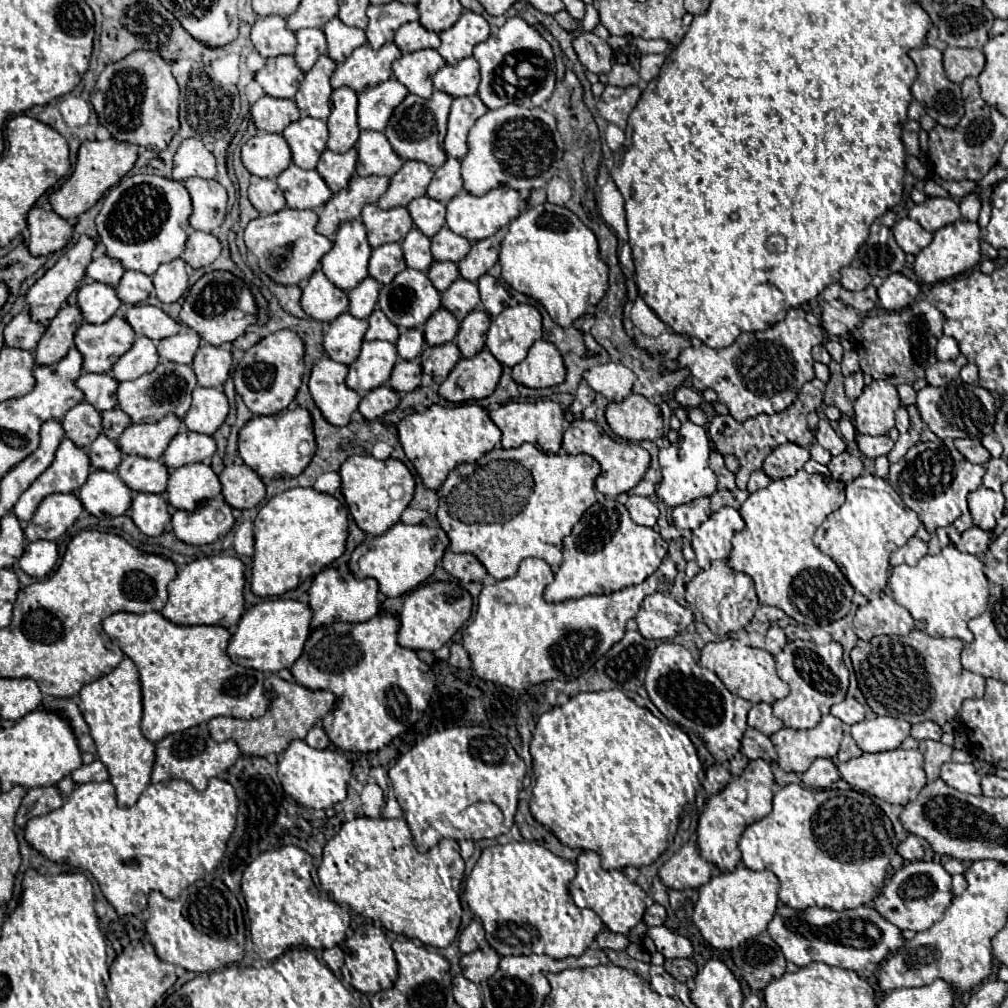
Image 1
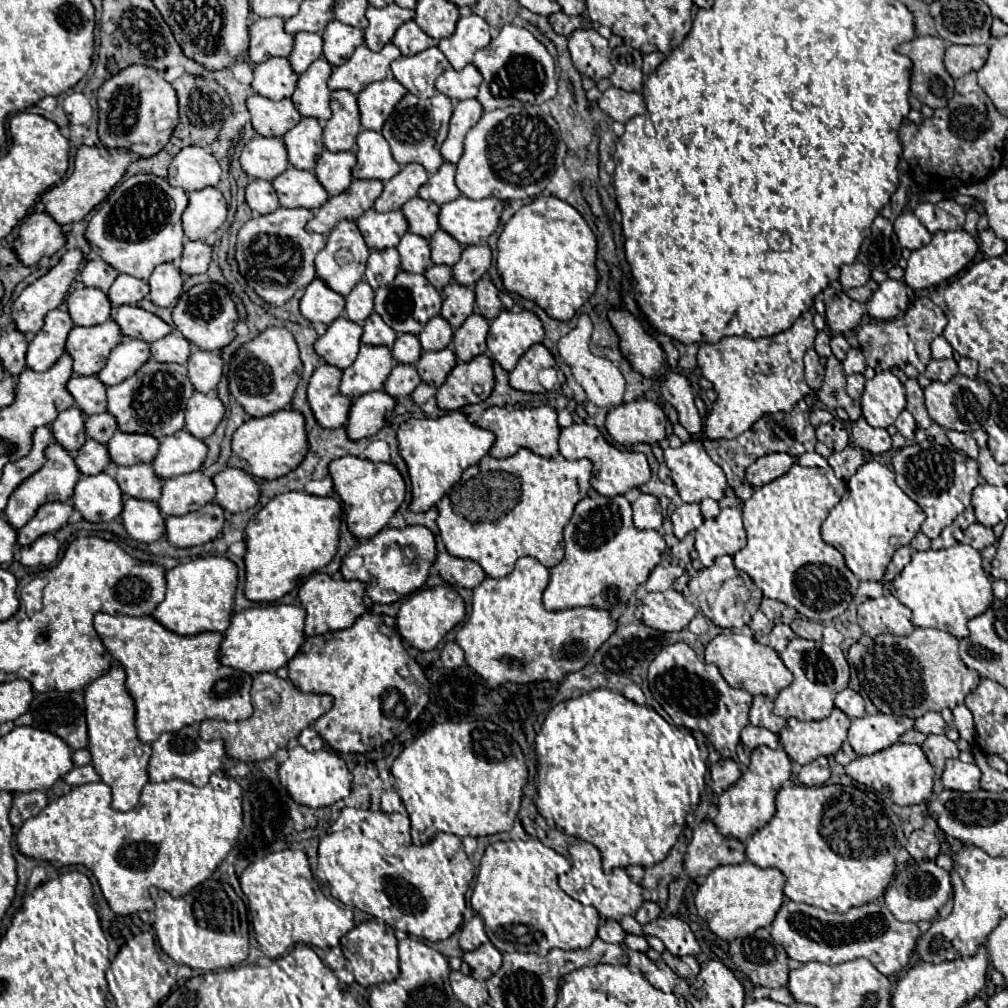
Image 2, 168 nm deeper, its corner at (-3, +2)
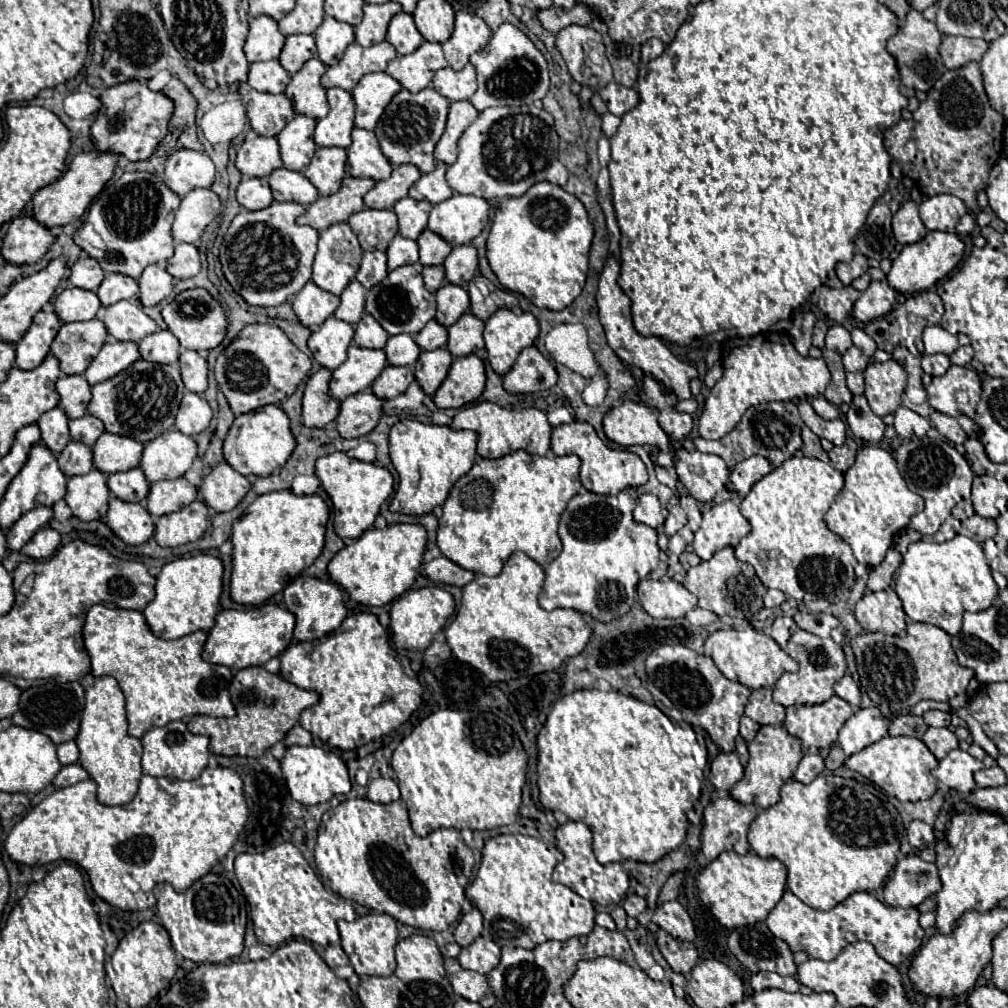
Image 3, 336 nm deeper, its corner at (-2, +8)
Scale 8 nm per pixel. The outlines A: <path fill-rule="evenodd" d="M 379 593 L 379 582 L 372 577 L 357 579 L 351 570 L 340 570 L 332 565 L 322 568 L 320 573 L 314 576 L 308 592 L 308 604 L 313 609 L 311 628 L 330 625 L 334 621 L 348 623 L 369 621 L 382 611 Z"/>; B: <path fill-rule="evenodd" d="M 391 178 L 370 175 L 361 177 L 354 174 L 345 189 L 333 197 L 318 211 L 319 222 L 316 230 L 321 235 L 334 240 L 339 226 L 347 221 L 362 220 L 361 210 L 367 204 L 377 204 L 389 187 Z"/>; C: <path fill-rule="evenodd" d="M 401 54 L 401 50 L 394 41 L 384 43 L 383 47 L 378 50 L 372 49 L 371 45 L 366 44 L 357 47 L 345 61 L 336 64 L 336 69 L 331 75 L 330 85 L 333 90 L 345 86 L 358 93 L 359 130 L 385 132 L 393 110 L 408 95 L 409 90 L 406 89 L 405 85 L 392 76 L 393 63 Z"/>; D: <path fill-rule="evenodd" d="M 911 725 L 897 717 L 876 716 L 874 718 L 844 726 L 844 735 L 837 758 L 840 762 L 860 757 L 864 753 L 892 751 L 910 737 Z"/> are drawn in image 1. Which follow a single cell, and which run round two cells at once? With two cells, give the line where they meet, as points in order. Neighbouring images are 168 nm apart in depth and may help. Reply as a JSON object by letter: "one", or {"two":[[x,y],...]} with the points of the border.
{"A":"one","B":"one","C":{"two":[[392,76],[370,88],[362,90],[358,94]]},"D":{"two":[[849,727],[852,739],[864,751]]}}

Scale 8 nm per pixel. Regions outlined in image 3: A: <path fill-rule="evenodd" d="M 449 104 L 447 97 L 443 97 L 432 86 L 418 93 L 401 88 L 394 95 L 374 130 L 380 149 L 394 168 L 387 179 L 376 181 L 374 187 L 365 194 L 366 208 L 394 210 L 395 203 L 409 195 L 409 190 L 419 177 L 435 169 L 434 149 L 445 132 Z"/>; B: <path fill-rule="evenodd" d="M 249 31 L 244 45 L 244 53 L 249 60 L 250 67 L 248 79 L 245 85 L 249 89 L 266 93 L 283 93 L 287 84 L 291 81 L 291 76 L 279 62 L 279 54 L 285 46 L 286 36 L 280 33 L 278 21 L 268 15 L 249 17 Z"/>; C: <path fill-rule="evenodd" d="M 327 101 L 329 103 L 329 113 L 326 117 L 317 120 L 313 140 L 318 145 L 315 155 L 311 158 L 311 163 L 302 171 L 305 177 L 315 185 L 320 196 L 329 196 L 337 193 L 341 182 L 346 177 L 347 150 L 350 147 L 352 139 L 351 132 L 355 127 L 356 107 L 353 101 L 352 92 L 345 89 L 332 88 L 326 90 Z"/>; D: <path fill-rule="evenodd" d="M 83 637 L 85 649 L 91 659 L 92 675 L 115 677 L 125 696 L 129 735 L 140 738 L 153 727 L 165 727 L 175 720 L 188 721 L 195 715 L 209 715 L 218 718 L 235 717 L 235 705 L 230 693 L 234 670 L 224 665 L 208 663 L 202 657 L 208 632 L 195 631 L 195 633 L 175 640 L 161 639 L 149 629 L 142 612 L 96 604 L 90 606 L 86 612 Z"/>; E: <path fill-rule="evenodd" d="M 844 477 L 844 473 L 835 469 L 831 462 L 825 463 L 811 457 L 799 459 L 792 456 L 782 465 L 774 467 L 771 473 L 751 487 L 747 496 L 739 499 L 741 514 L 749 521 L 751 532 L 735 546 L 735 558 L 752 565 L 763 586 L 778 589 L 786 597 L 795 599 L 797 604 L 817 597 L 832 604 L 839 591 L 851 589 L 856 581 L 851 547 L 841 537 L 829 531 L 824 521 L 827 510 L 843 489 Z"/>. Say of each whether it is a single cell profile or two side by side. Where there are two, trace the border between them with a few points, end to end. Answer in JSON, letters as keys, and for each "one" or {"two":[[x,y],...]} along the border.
{"A":{"two":[[394,166],[411,162],[422,173]]},"B":{"two":[[277,58],[255,61],[250,64]]},"C":{"two":[[318,147],[340,146],[345,149]]},"D":"one","E":"one"}

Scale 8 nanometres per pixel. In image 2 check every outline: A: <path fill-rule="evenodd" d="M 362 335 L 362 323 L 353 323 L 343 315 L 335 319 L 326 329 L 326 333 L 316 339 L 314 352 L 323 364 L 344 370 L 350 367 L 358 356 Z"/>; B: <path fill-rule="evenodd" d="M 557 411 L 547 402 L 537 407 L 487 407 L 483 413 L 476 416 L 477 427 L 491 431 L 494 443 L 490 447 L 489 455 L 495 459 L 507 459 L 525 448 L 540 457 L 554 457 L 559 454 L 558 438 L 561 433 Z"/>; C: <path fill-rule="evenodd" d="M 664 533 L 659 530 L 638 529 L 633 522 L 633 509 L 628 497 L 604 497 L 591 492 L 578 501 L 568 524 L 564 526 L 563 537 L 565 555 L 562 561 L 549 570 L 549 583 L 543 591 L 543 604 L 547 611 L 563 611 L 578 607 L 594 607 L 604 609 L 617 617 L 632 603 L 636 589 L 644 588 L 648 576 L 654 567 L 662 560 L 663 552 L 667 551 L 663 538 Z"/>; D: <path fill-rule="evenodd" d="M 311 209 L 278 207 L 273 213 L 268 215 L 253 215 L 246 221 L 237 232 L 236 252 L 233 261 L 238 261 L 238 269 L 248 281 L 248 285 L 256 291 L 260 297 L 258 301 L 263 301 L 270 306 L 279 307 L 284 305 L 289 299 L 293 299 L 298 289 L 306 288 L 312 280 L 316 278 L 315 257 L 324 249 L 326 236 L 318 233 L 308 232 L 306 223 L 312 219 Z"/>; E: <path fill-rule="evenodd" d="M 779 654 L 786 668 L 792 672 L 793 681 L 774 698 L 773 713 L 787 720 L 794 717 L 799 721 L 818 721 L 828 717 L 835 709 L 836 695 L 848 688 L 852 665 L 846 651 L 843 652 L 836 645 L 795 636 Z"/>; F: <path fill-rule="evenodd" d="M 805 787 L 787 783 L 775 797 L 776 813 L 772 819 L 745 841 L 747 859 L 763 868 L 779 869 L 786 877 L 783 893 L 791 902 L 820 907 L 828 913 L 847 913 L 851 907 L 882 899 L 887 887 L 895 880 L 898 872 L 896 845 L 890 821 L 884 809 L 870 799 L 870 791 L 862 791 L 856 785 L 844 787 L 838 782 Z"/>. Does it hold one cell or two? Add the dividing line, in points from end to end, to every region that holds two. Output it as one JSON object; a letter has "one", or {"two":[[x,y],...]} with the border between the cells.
{"A":"one","B":"one","C":"one","D":"one","E":"one","F":"one"}

